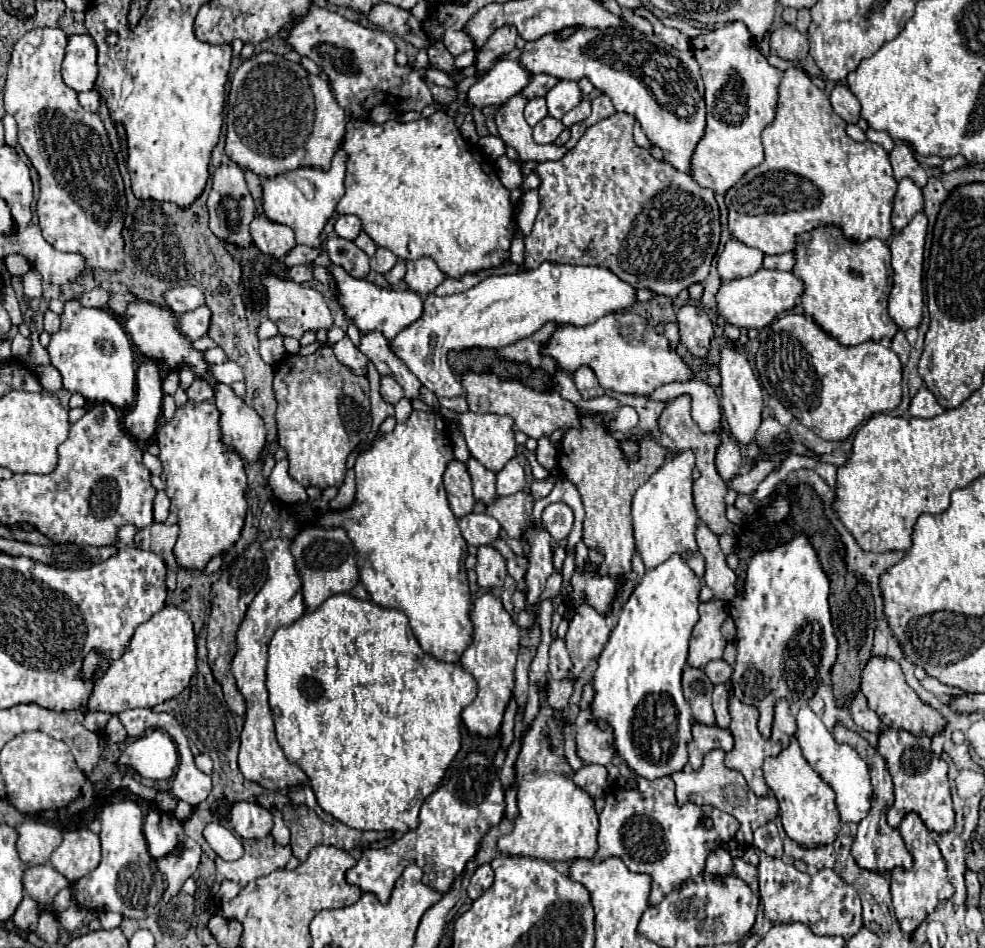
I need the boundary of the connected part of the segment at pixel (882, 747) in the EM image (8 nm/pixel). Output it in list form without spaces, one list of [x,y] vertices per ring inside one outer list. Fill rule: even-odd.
[[[886,728],[878,740],[878,754],[886,760],[886,768],[894,782],[894,796],[896,802],[888,810],[888,824],[898,828],[904,814],[916,812],[928,830],[944,834],[954,828],[954,810],[950,798],[950,784],[948,784],[948,766],[946,762],[930,750],[928,736],[914,736],[906,730]]]

